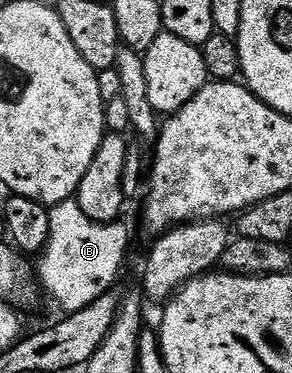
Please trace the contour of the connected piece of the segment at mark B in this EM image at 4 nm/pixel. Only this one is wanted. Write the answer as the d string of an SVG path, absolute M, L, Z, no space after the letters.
M75 199L52 206L49 215L49 241L39 257L39 285L53 296L62 314L78 313L114 288L129 249L129 229L122 223L101 225L87 219Z

